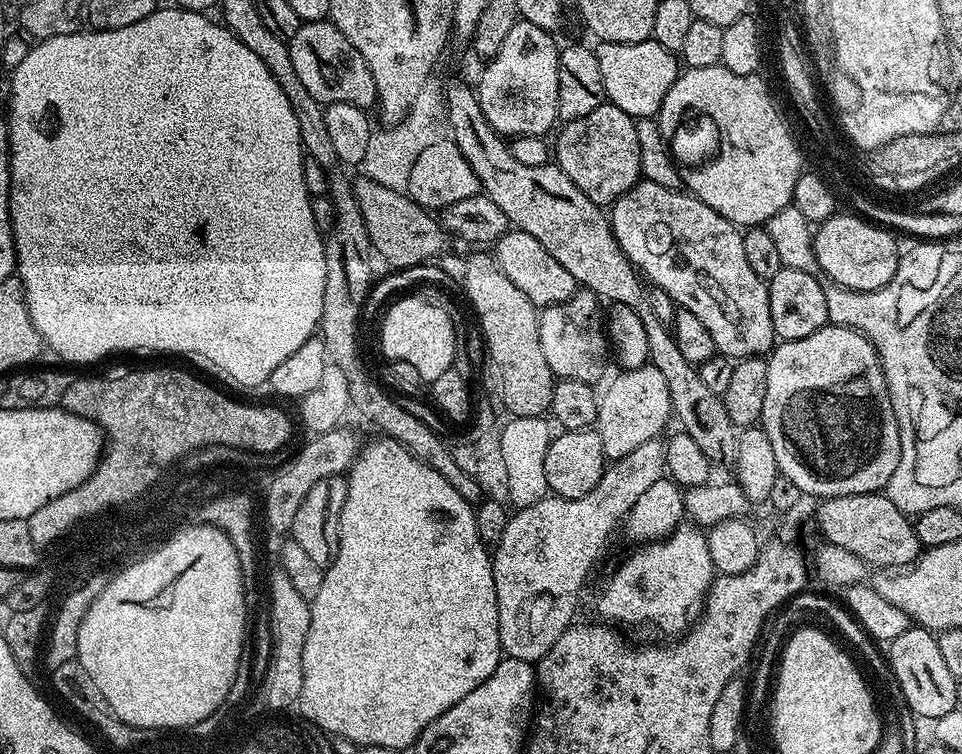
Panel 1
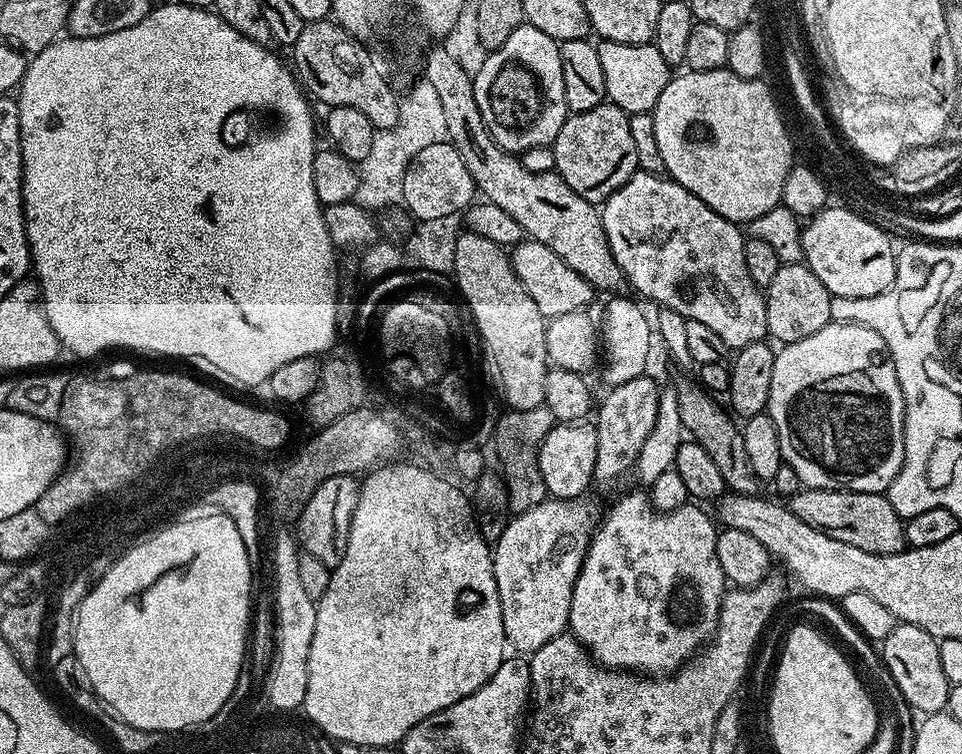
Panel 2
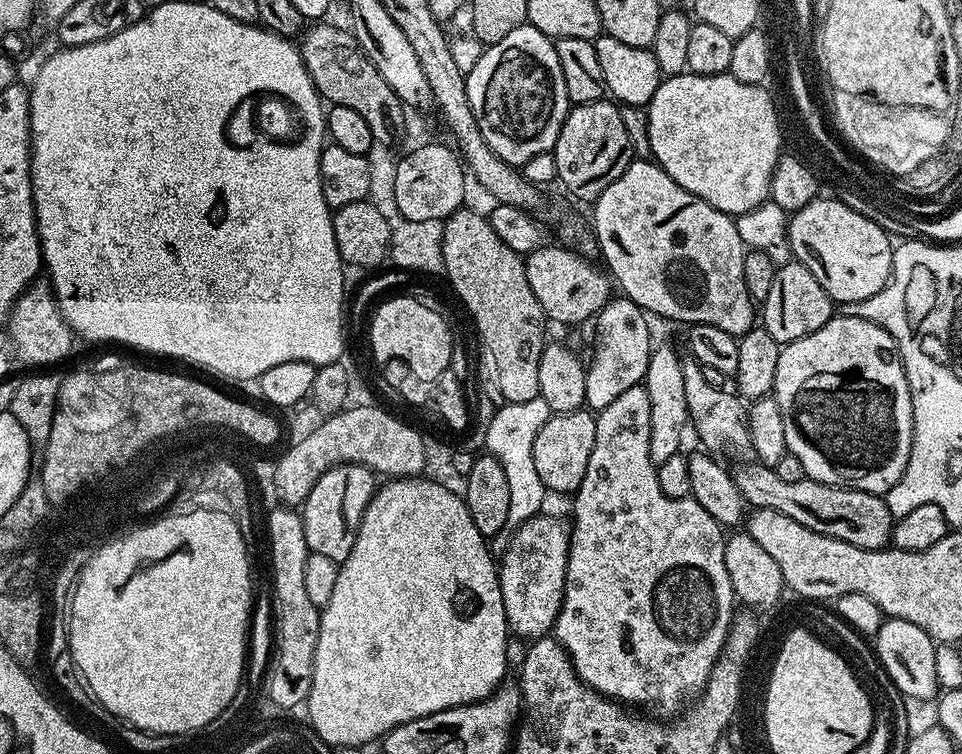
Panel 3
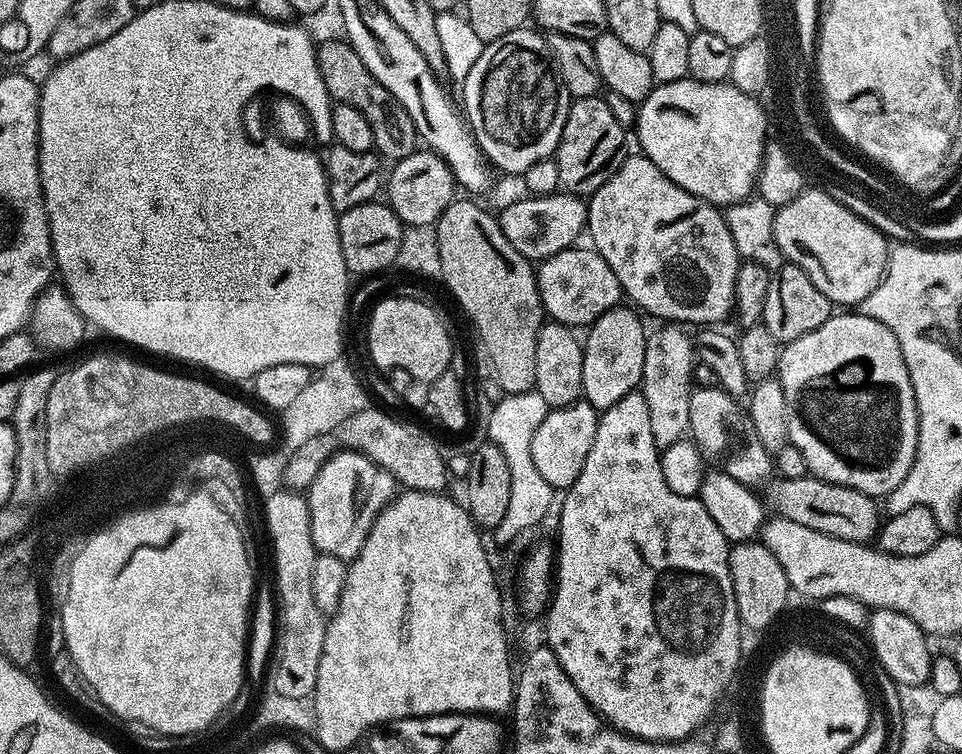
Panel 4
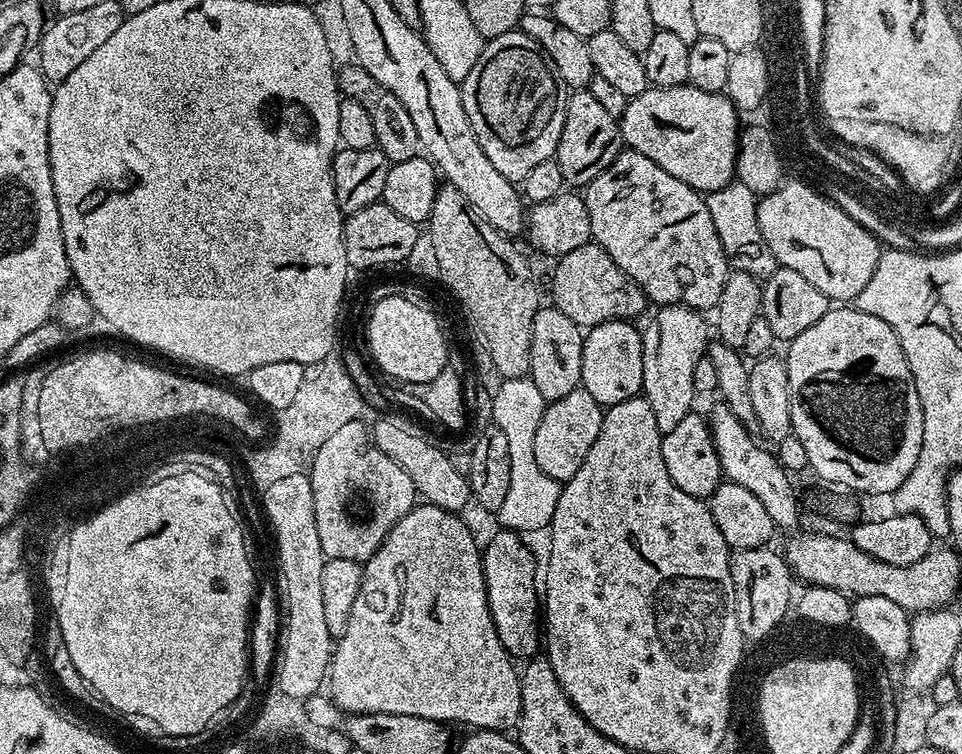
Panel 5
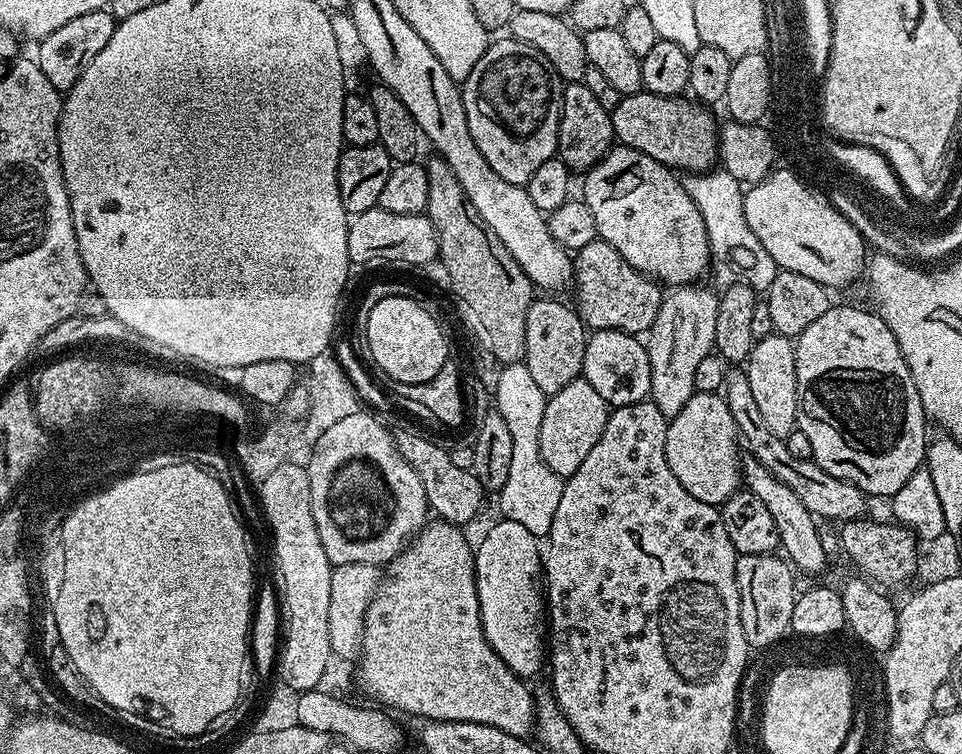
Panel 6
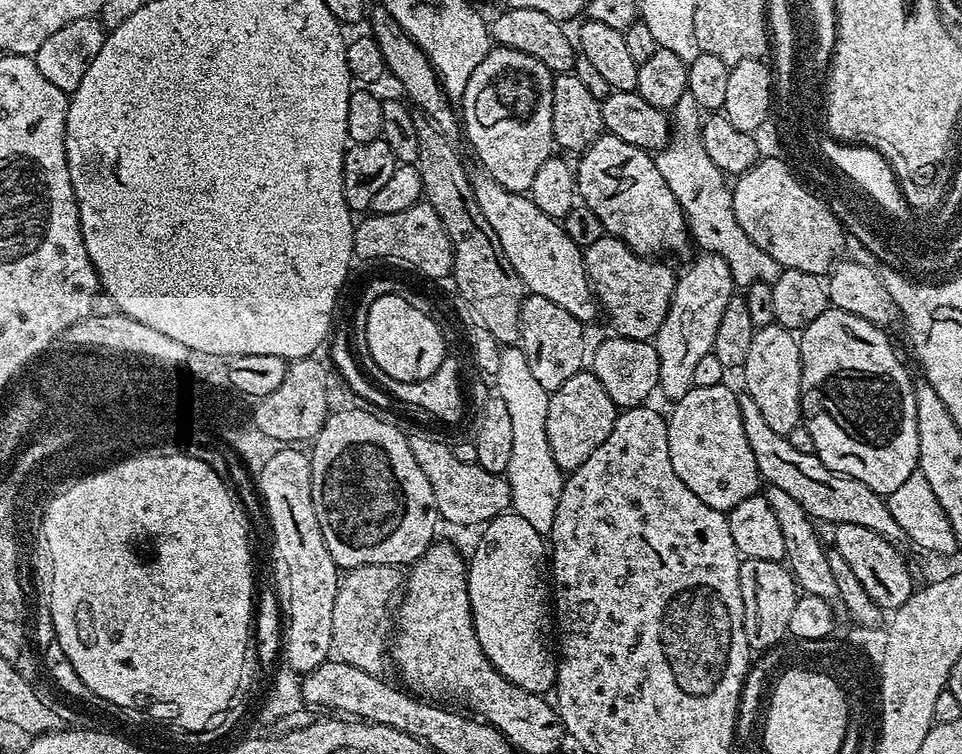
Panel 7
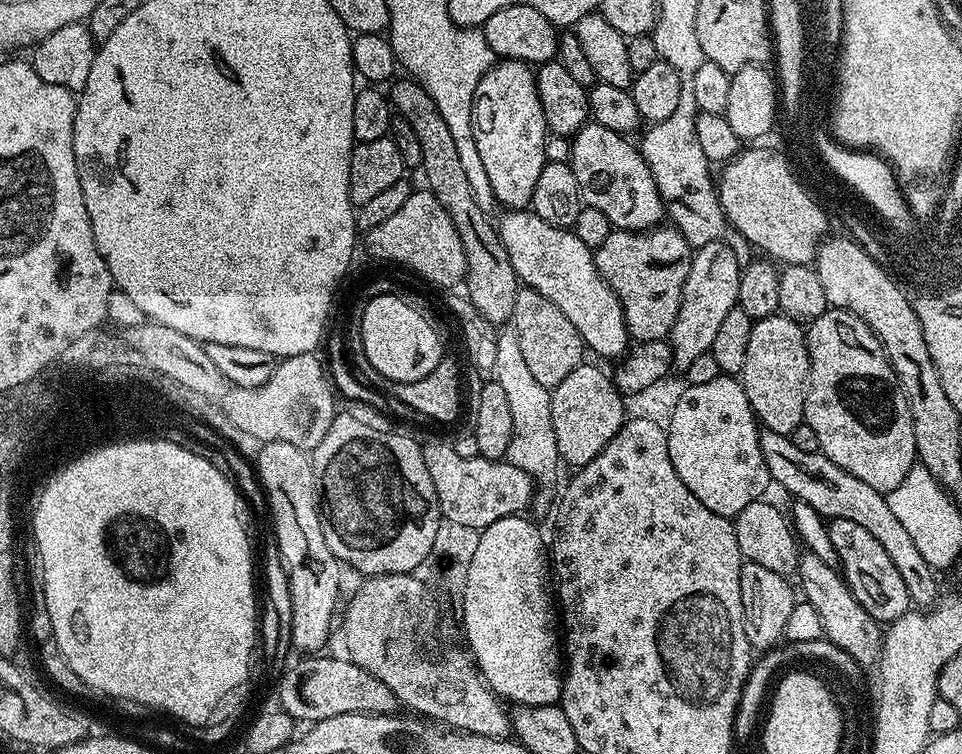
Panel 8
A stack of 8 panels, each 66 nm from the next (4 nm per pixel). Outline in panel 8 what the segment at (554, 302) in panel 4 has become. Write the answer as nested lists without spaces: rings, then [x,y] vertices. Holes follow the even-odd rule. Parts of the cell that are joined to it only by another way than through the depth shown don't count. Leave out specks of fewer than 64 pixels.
[[[657,226],[643,232],[614,230],[594,249],[592,257],[598,274],[614,290],[624,307],[629,337],[636,342],[668,340],[674,318],[682,306],[682,290],[690,274],[693,247],[674,226]]]

